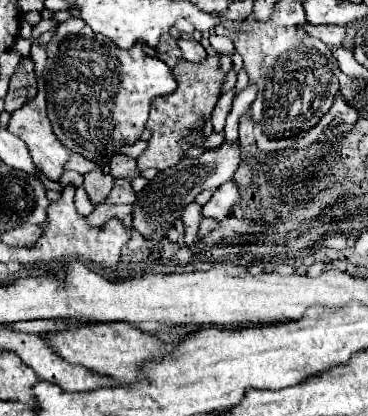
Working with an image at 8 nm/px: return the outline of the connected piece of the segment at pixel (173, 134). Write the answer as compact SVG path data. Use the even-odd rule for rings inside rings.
M210 56L206 62L200 62L200 66L194 66L186 60L178 62L178 66L172 72L178 78L178 90L174 94L154 98L154 102L150 104L150 118L146 128L152 130L152 138L148 140L148 148L138 156L138 172L148 168L164 170L164 168L176 166L182 160L182 150L178 146L180 138L186 138L188 142L198 146L204 142L204 134L196 130L196 122L200 118L206 120L212 114L214 104L218 102L220 86L226 76L218 68L218 58L210 58Z

